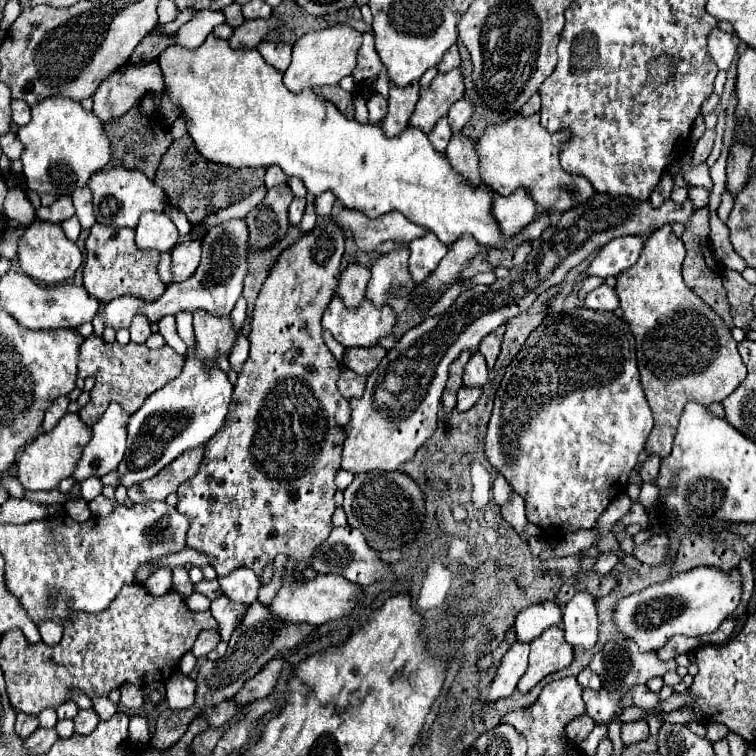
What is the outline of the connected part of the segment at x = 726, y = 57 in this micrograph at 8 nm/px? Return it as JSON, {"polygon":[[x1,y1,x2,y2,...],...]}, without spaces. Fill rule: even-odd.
{"polygon":[[713,28,709,38,707,38,707,52,709,52,709,58,721,68,721,70,727,70,733,56,735,56,735,50,737,50,737,42,733,38,733,34,727,34,719,28]]}

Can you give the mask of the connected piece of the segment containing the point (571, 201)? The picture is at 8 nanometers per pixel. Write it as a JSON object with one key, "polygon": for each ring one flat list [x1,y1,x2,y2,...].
{"polygon":[[519,114,503,124,489,126,475,146,483,182,501,196,509,196,517,188,525,188,543,212,553,210,563,214,589,202,589,198,595,194,589,180,585,176,565,172,559,164,559,148,569,142,569,136,571,134,567,130,549,132,547,128,543,128,539,122,539,114]]}

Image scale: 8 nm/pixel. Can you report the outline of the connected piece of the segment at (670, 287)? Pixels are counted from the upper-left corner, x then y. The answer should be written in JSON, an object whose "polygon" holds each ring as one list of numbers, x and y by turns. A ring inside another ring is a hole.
{"polygon":[[665,224,657,232,649,236,639,260,627,270,617,274,615,292,621,300,623,320,633,332,637,340,637,364,641,372,641,384,651,406,655,426,647,438,647,454,659,454,661,458,671,452,677,420,683,412,683,406,689,400,701,400,701,404,709,406,713,402,725,400,747,376,747,368,741,362,737,352,737,342,731,336,731,330,725,322,699,298,691,292,691,288,681,278,681,264,685,258,685,248,681,238,671,232,671,226]]}

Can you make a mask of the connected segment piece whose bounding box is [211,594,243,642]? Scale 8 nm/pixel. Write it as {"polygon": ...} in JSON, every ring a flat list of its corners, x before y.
{"polygon":[[219,596,211,602,211,614,213,618,217,618,219,622,219,634,221,640,229,642,229,636,233,634,235,626,237,626,237,616,243,612,243,604,231,602,227,596]]}

